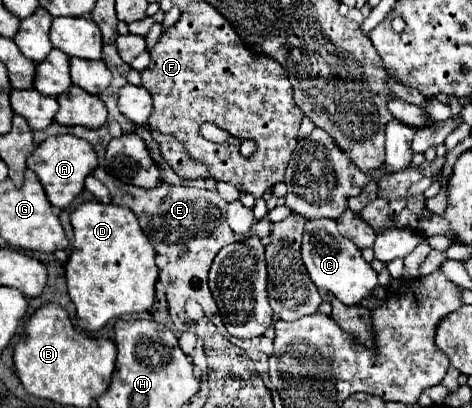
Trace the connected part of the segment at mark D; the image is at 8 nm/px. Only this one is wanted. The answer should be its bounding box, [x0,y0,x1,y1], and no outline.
[65,203,155,333]

